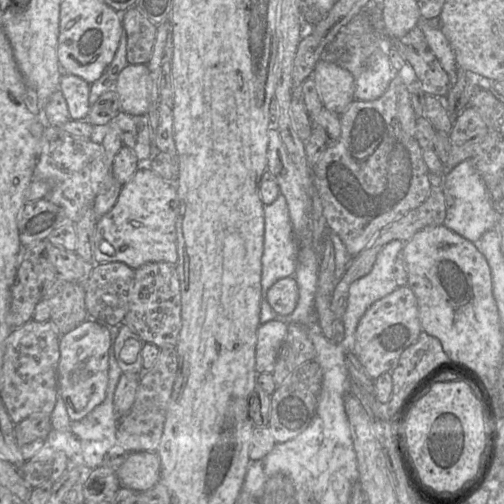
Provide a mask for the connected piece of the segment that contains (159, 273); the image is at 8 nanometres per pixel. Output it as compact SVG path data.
M150 262L135 270L129 307L123 323L144 341L159 348L176 346L181 329L181 292L176 266Z

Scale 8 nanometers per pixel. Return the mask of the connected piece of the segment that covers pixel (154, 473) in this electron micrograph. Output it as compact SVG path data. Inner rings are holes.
M130 452L117 469L120 486L136 492L153 488L160 480L161 463L157 452Z

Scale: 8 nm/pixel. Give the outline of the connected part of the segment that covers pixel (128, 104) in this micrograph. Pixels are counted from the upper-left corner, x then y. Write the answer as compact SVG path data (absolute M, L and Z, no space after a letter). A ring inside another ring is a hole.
M127 64L118 76L116 92L121 110L132 115L146 115L152 104L160 104L147 64Z

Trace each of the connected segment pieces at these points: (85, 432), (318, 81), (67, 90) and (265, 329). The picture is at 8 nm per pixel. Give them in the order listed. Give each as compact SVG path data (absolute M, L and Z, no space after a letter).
M106 325L112 334L113 345L111 352L111 361L109 361L108 385L106 397L101 404L95 407L89 414L79 421L71 421L72 433L76 435L81 443L80 461L87 470L93 470L102 465L105 454L117 444L116 431L118 420L120 419L114 409L114 392L121 374L114 351L115 340L119 334L119 325Z
M320 59L311 77L324 108L330 112L340 116L355 100L354 78L337 63Z
M62 72L60 90L66 99L71 119L87 120L90 111L90 85L77 75Z
M270 320L257 329L255 369L257 373L272 373L276 358L287 334L287 325Z

